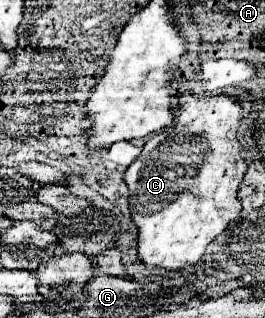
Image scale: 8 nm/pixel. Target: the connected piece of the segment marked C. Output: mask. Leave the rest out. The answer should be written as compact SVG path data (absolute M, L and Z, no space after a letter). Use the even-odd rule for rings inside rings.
M183 95L181 99L181 111L179 115L175 115L173 119L173 127L157 131L155 135L151 135L141 151L141 155L129 165L129 169L125 171L123 181L129 187L129 211L131 211L131 219L137 225L137 259L147 267L147 269L165 269L165 271L181 271L181 267L185 265L195 265L203 259L207 247L219 239L221 241L221 233L227 233L227 229L241 217L241 221L245 221L243 213L241 213L241 201L237 197L239 185L243 181L243 175L247 171L247 163L241 159L241 145L237 139L237 129L241 125L241 105L237 101L231 101L229 97L211 97L211 95L203 95L203 97L191 97L191 95Z

